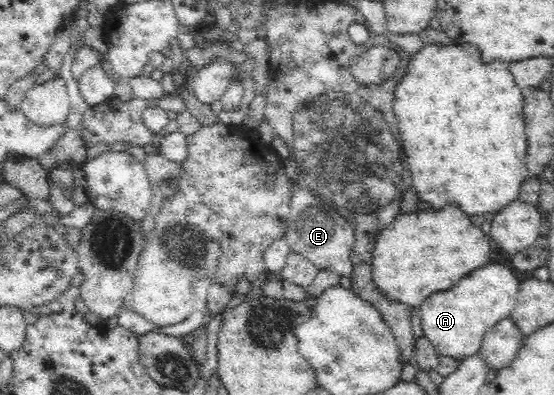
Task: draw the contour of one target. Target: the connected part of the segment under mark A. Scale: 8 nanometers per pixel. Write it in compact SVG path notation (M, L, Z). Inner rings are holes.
M492 263L482 266L482 269L470 273L455 287L430 295L422 303L423 335L434 345L438 354L457 361L478 354L486 331L500 319L510 316L516 307L519 285L511 267L508 269Z

